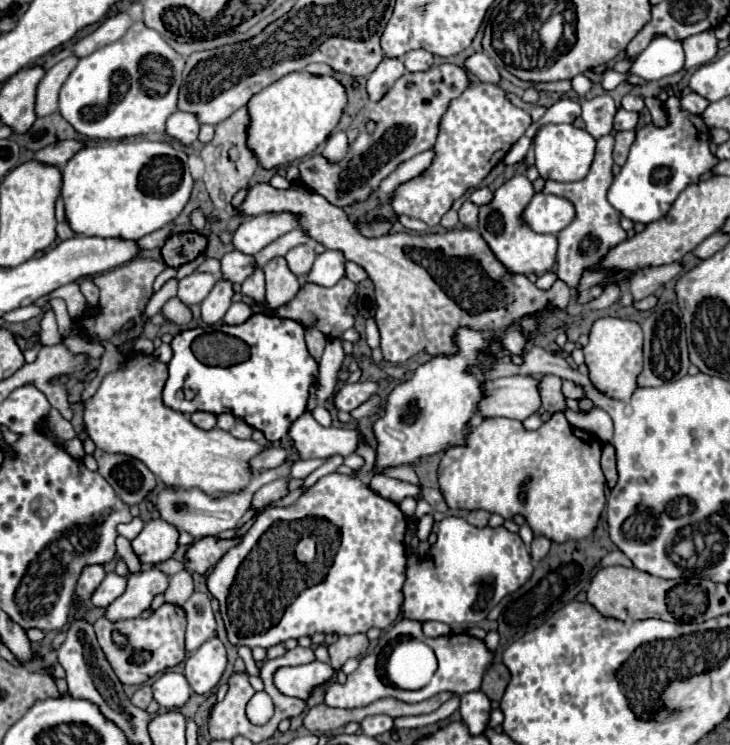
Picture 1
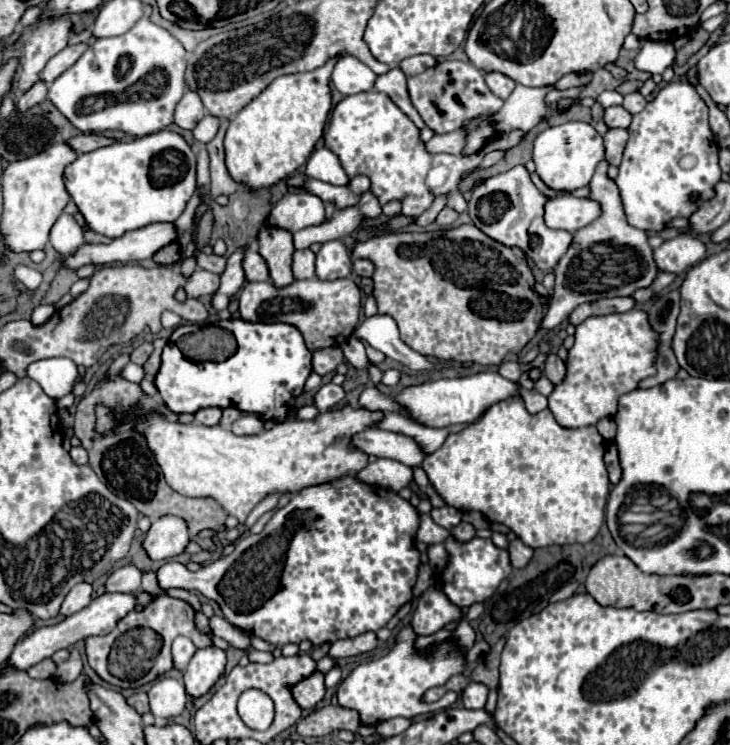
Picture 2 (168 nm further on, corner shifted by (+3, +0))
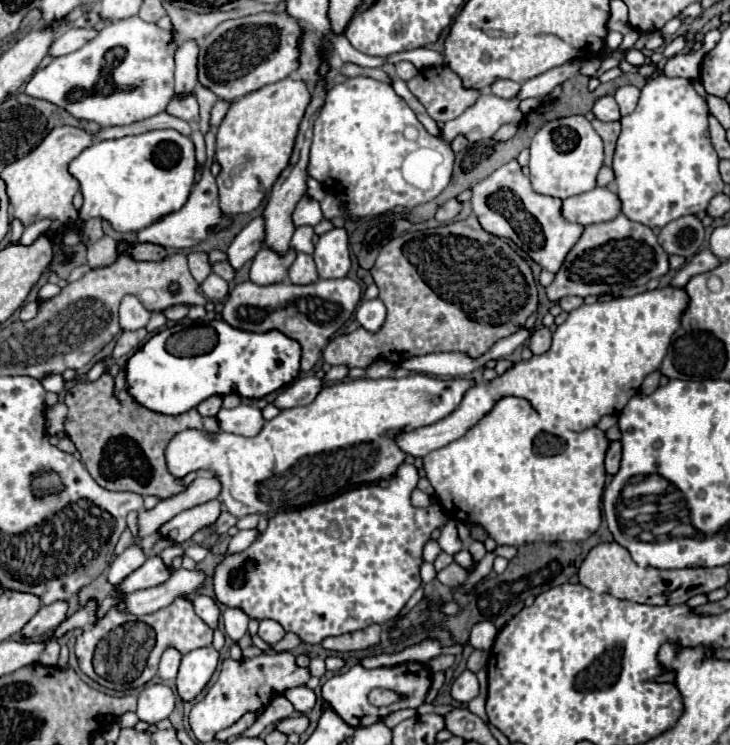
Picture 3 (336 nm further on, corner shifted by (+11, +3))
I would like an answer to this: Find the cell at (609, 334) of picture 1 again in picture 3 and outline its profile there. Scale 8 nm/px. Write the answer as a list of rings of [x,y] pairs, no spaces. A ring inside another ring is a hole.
[[[671,286],[631,298],[595,302],[591,306],[583,304],[569,312],[567,320],[557,326],[549,352],[533,356],[527,362],[517,362],[509,372],[487,384],[475,384],[453,414],[437,424],[397,434],[395,444],[401,452],[413,458],[423,458],[431,450],[461,438],[501,396],[525,398],[543,420],[575,432],[595,426],[605,414],[617,416],[627,400],[639,392],[643,378],[661,366],[669,340],[679,328],[685,306],[685,290]]]

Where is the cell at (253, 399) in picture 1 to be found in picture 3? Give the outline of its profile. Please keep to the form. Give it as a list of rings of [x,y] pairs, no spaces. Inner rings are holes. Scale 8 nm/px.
[[[213,320],[211,326],[195,324],[181,332],[175,325],[155,334],[129,358],[127,382],[133,398],[145,408],[161,414],[183,414],[213,394],[239,394],[241,398],[257,400],[283,386],[289,386],[299,374],[299,358],[299,344],[277,330],[261,334],[245,332],[225,324],[225,320]]]

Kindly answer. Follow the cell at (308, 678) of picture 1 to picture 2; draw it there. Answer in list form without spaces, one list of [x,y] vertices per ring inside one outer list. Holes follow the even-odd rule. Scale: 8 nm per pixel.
[[[317,671],[317,675],[311,675],[309,679],[303,679],[293,687],[293,697],[299,703],[301,709],[313,709],[325,695],[325,685],[323,685],[323,673]]]

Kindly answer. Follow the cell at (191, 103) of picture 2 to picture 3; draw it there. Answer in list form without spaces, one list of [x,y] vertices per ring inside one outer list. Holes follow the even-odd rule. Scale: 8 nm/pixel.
[[[185,42],[175,52],[175,94],[177,96],[189,96],[193,88],[197,86],[197,44]]]

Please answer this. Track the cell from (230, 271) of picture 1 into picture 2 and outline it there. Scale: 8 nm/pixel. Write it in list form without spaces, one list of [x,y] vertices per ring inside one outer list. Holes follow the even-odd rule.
[[[249,249],[245,253],[245,263],[243,263],[243,269],[245,269],[245,277],[247,281],[269,281],[269,269],[267,269],[267,263],[265,259]]]

